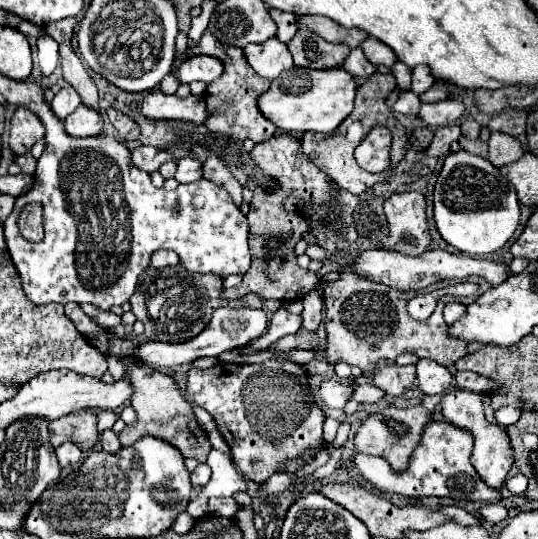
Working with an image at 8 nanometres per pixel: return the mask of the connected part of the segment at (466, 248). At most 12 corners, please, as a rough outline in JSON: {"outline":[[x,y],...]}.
{"outline":[[454,152],[434,188],[440,236],[468,256],[516,232],[514,188]]}

